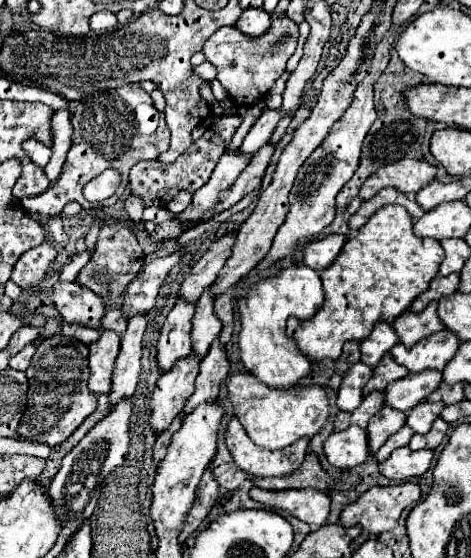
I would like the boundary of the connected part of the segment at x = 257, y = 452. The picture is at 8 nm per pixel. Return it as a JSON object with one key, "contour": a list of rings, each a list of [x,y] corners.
{"contour":[[[231,417],[225,431],[227,449],[233,455],[233,461],[239,469],[243,469],[251,477],[285,477],[291,475],[305,459],[305,451],[309,445],[307,437],[301,437],[289,447],[269,451],[255,445],[237,417]]]}

